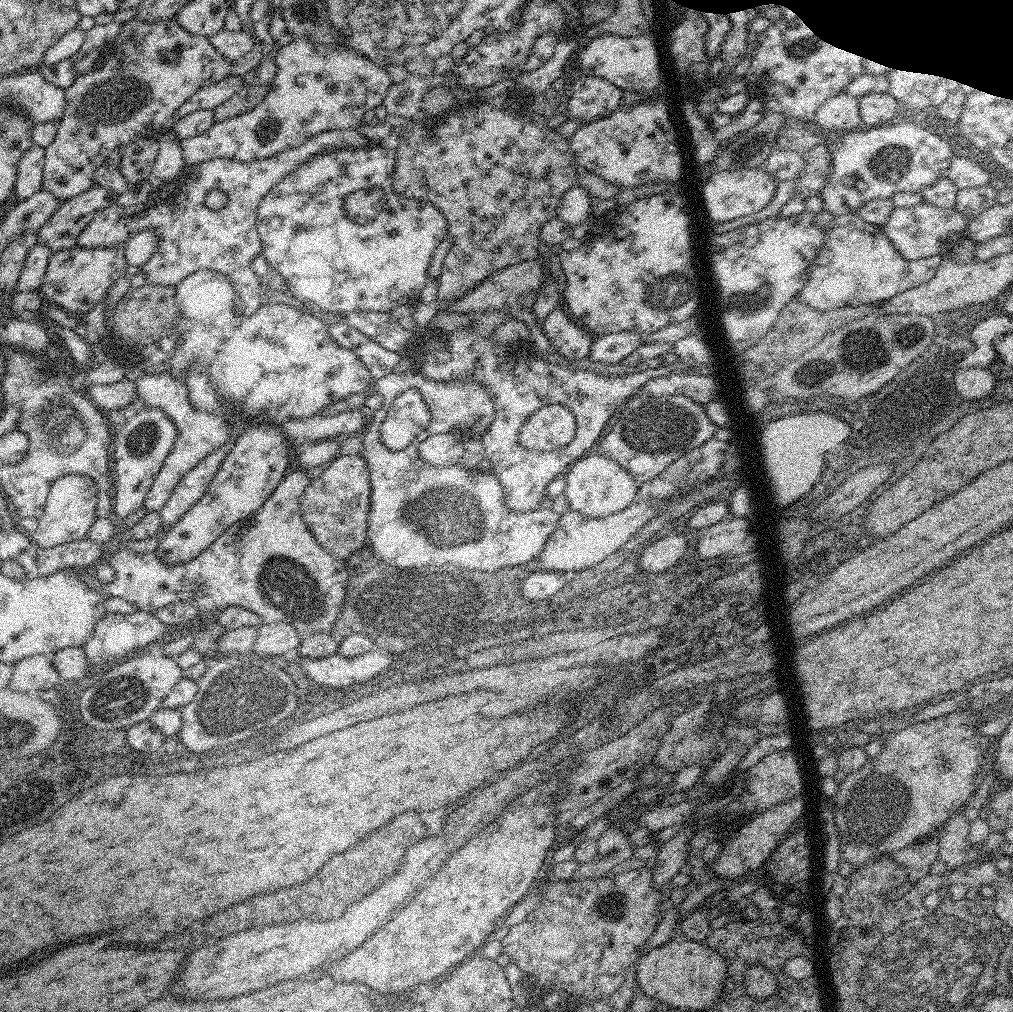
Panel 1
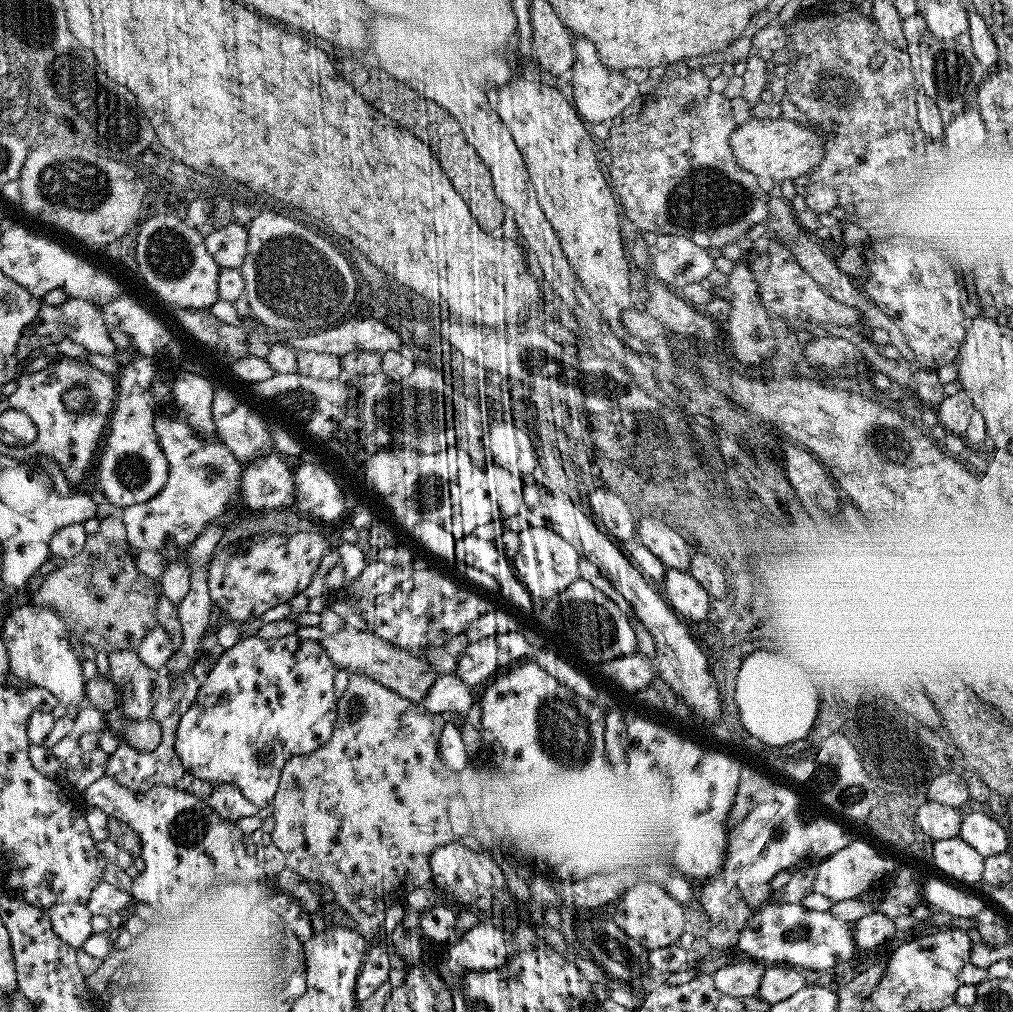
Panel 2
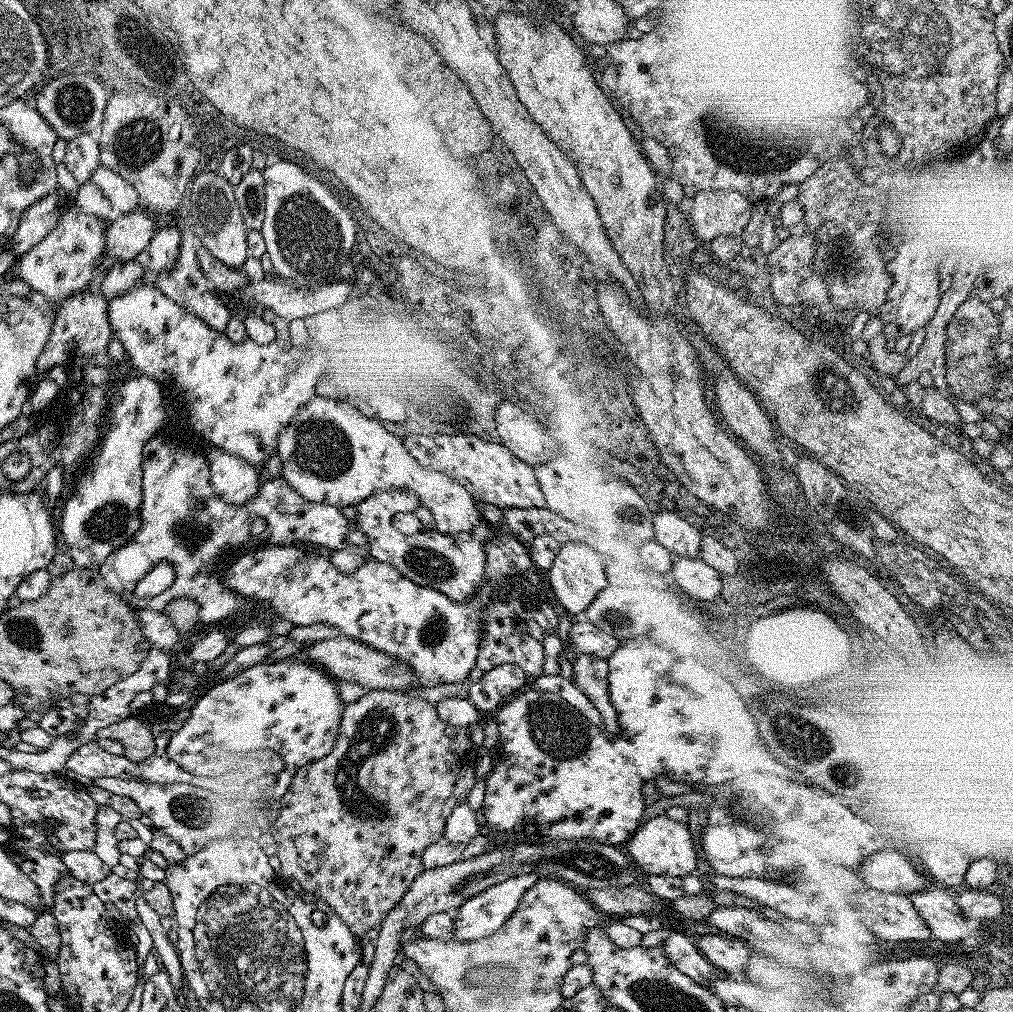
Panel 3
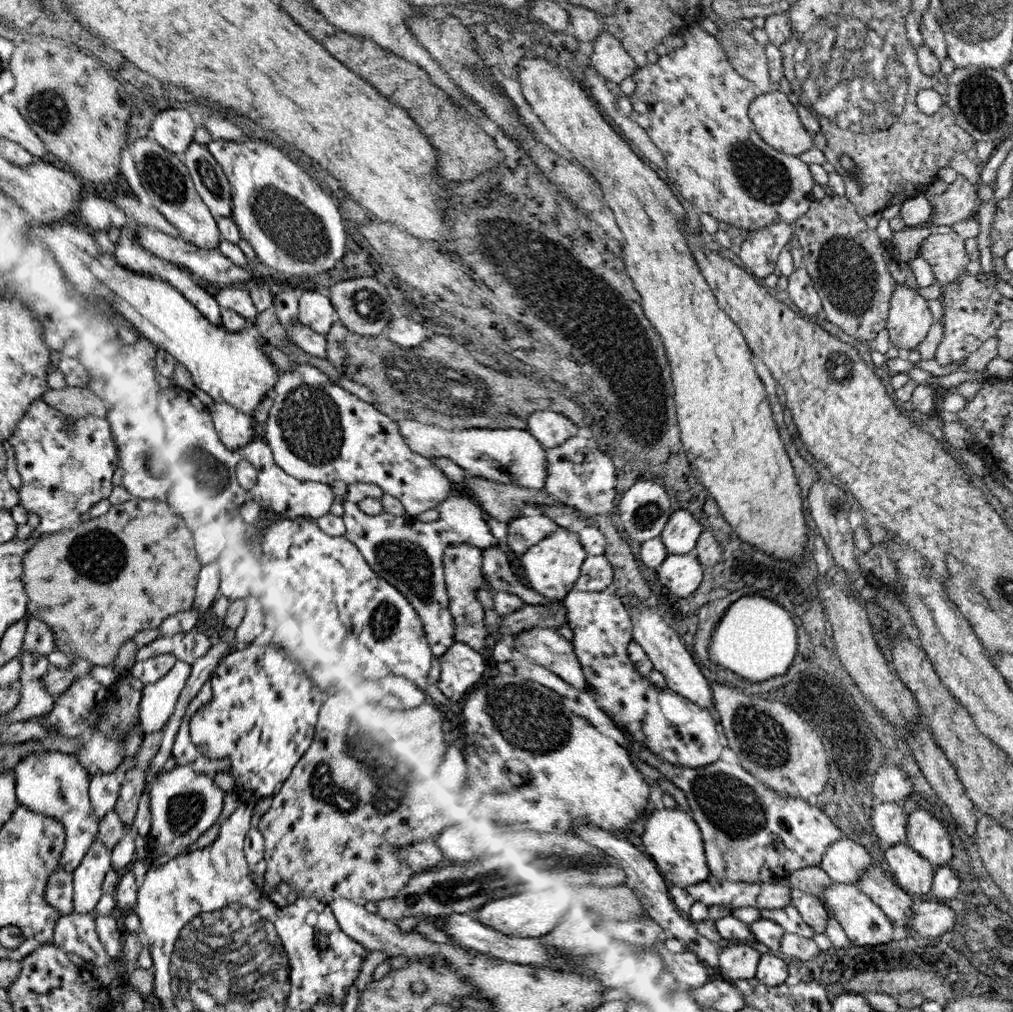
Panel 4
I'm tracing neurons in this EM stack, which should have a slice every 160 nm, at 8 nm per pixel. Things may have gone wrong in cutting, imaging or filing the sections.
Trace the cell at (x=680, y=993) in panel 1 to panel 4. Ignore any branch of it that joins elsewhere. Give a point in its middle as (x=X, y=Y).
(x=777, y=122)

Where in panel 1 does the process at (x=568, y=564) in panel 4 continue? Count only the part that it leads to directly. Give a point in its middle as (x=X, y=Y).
(x=599, y=487)

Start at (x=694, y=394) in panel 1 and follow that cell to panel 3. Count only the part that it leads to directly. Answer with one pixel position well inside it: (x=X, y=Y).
(x=591, y=672)

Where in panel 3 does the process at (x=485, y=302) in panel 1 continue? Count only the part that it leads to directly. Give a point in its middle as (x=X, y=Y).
(x=345, y=657)

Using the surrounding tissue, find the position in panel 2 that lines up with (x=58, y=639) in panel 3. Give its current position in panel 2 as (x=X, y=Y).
(x=93, y=591)

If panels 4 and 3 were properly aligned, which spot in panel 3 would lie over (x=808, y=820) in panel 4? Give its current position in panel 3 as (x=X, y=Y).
(x=828, y=816)

